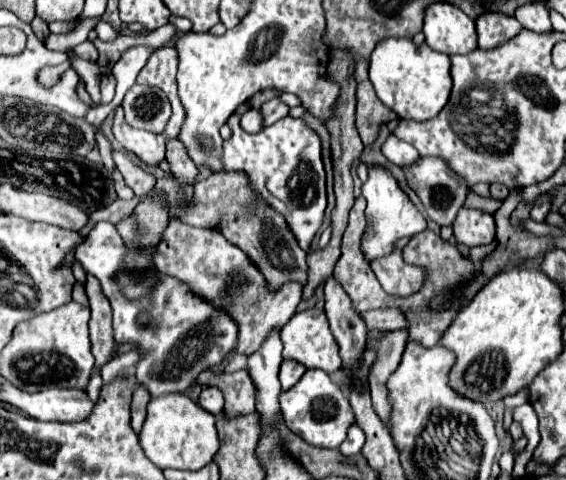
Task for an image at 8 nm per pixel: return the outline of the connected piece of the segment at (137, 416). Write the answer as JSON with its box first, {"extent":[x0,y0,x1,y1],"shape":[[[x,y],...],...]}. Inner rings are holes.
{"extent":[130,387,150,435],"shape":[[[136,387],[136,391],[132,393],[132,403],[130,403],[130,417],[132,417],[132,429],[136,431],[136,435],[140,433],[144,419],[146,419],[146,405],[148,405],[150,397],[148,391],[144,391],[144,387]]]}

